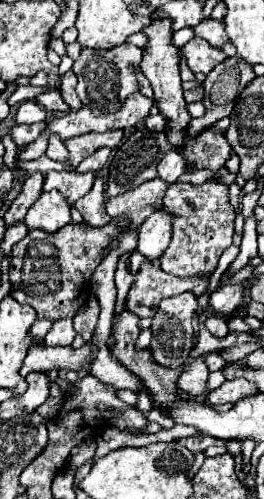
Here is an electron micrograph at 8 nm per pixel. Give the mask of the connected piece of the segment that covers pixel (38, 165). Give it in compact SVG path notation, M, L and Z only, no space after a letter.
M17 155L16 164L19 168L24 169L31 174L36 173L37 171L41 172L42 174L46 174L51 170L76 172L75 167L70 168L65 164L50 159L46 155L43 155L38 159L32 161L22 161L19 155Z

